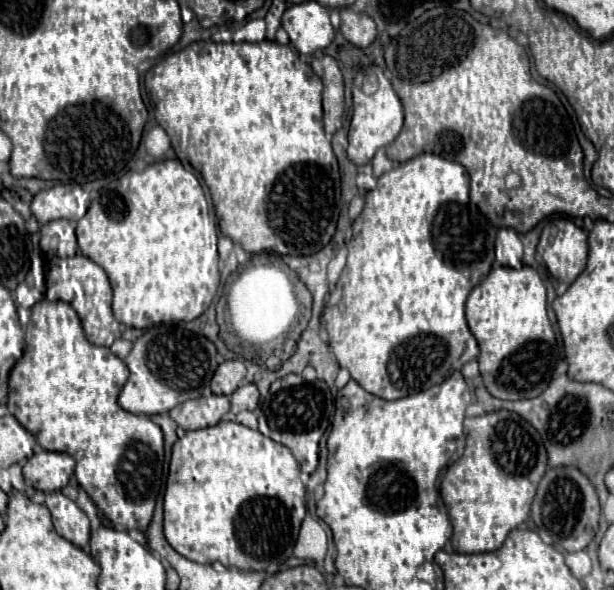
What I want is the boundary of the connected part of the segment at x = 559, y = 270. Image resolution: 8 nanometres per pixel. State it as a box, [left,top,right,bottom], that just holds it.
[537,219,587,284]

